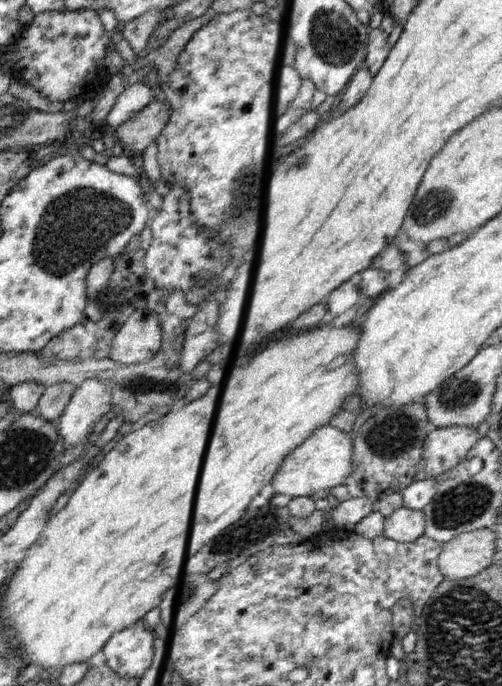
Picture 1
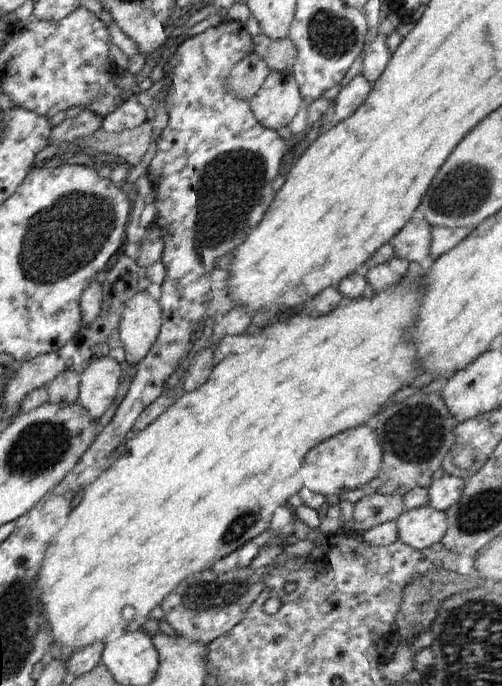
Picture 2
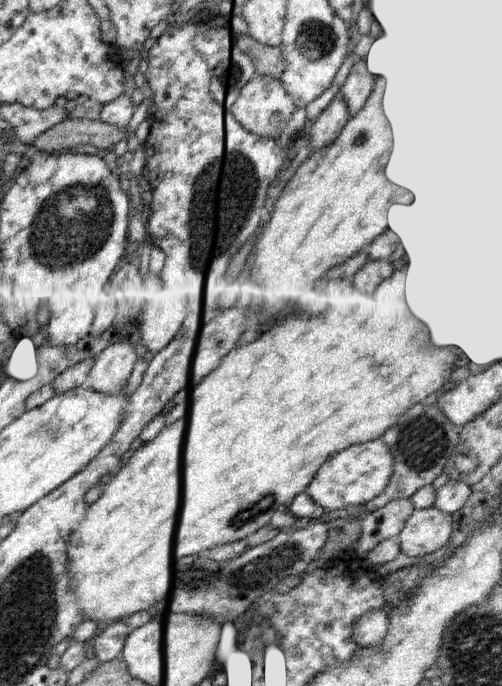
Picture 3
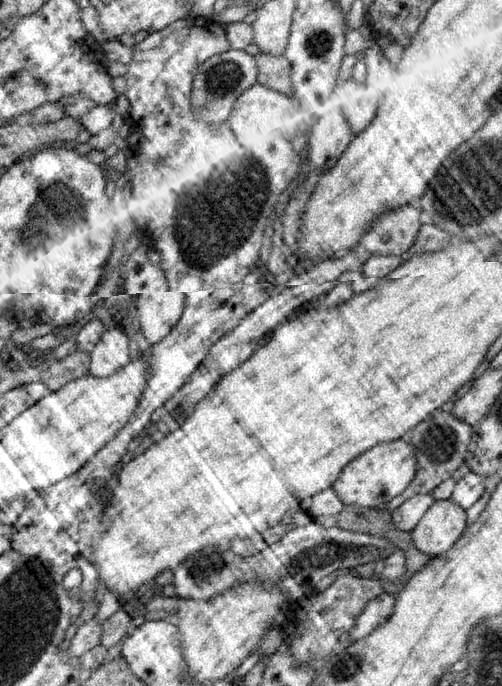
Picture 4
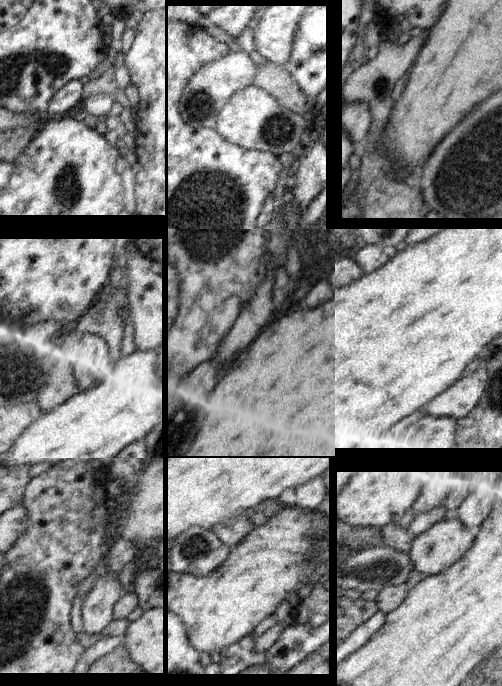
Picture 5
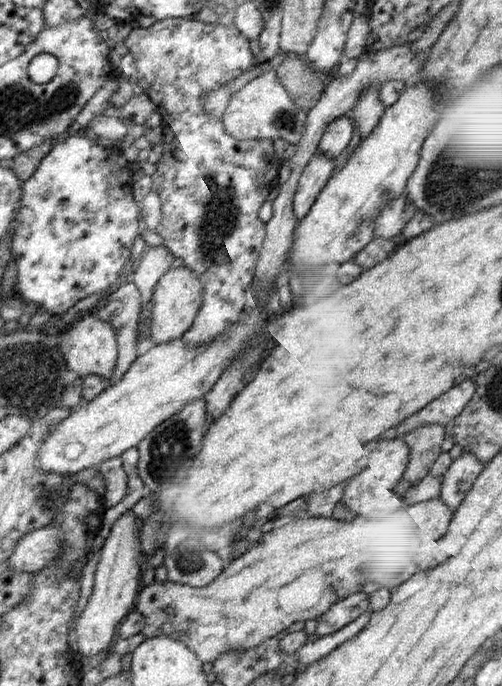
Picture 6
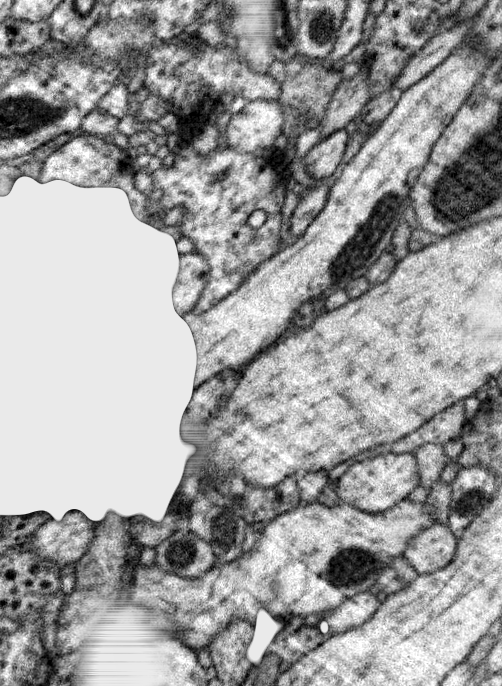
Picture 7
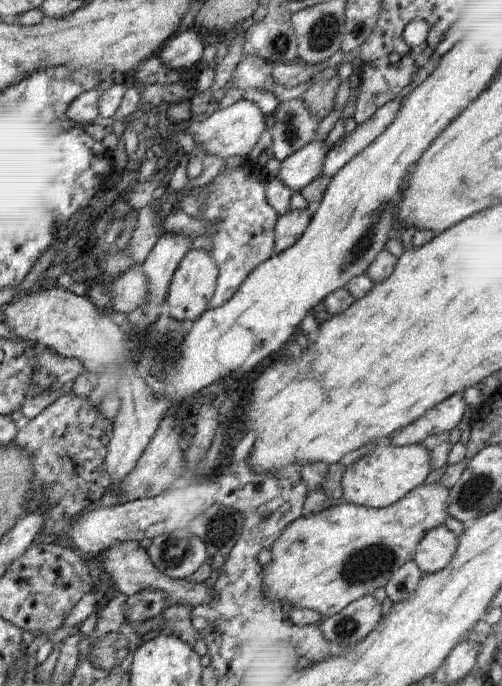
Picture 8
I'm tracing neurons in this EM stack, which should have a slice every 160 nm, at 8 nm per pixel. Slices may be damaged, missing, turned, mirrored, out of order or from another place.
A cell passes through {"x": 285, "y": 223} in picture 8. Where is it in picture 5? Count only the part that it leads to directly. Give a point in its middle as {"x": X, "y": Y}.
{"x": 314, "y": 172}

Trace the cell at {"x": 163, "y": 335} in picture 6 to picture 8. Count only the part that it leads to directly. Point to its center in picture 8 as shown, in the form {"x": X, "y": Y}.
{"x": 193, "y": 285}

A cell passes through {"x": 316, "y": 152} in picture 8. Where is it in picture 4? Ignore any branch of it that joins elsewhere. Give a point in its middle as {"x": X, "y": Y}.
{"x": 360, "y": 105}

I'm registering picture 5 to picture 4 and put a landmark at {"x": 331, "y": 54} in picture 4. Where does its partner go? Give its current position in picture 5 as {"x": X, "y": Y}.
{"x": 346, "y": 39}

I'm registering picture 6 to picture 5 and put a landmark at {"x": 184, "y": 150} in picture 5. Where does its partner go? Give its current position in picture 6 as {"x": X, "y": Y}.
{"x": 196, "y": 140}

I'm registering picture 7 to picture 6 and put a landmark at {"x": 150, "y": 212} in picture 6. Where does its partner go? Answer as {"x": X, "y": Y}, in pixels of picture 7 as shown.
{"x": 151, "y": 203}

